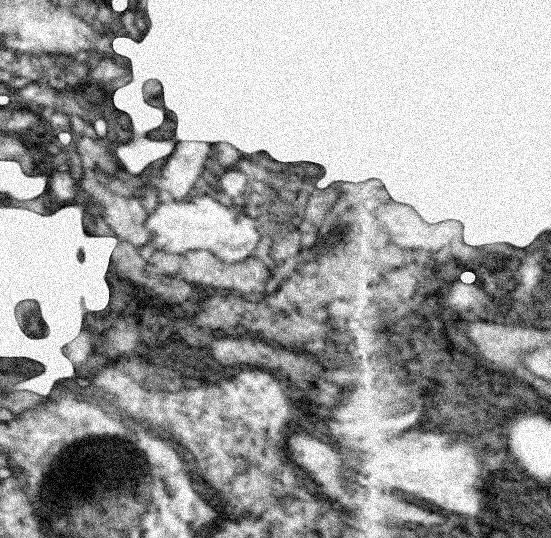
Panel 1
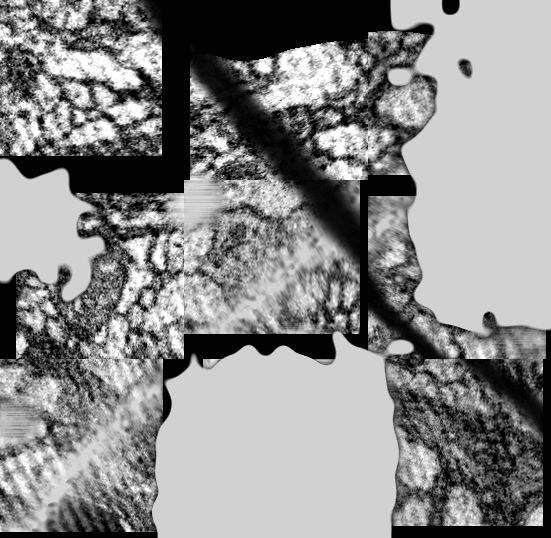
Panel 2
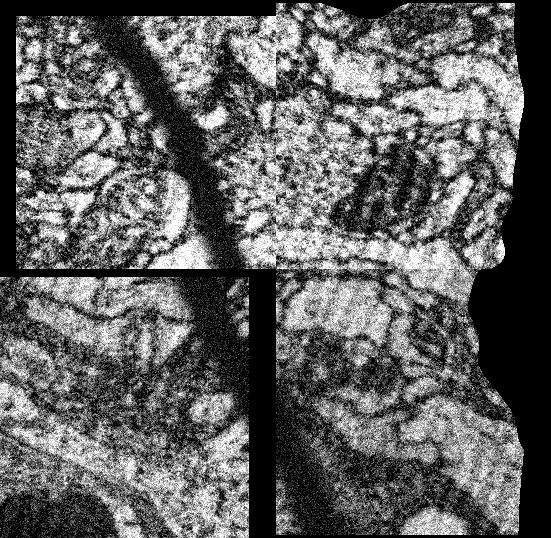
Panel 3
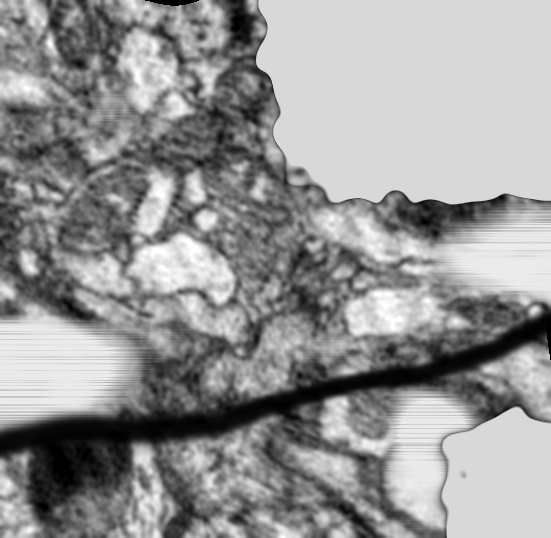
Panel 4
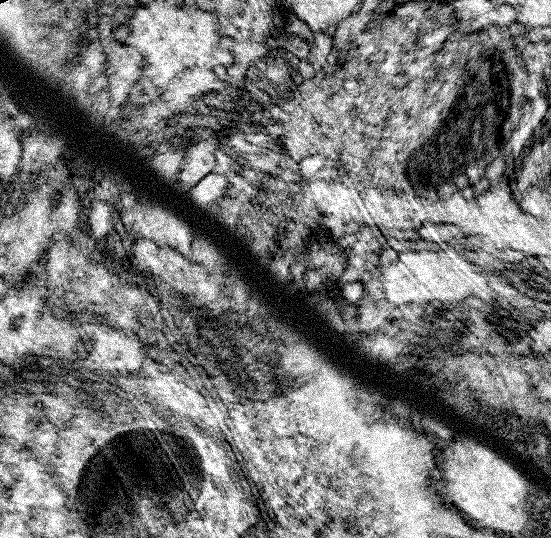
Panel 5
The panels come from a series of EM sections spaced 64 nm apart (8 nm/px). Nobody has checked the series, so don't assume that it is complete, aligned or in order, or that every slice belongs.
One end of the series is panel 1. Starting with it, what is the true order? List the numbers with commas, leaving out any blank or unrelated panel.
1, 4, 5, 3, 2

